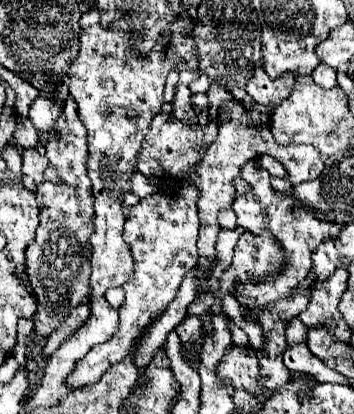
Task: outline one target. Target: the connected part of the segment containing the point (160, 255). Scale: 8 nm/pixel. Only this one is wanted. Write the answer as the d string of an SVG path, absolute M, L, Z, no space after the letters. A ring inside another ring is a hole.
M174 186L160 194L142 198L136 206L130 206L124 236L134 256L134 276L122 286L126 296L118 308L120 326L108 342L94 346L82 360L78 360L76 370L68 378L72 390L98 382L112 364L124 360L130 352L132 340L140 334L140 330L148 326L154 314L162 314L166 310L166 304L170 304L170 300L176 296L184 274L194 266L194 260L198 260L196 240L200 222L196 196L196 188Z

